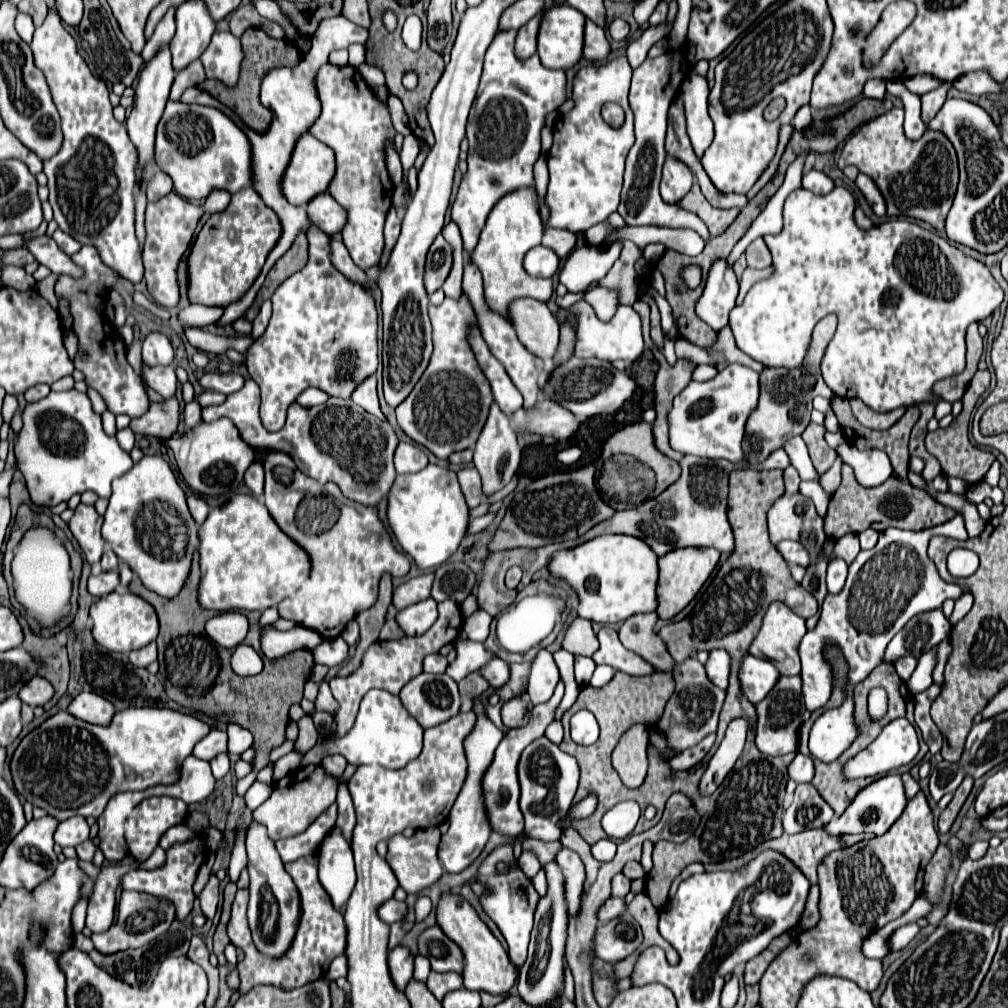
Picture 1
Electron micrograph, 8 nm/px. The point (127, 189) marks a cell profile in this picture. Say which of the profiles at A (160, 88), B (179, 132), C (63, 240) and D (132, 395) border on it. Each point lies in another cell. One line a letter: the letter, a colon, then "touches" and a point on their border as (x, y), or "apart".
A: touches (134, 146)
B: apart
C: touches (71, 236)
D: touches (101, 259)

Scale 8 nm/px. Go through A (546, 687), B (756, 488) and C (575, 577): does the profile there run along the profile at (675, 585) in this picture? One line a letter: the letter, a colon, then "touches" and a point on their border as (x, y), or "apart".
A: apart
B: touches (710, 575)
C: touches (656, 584)

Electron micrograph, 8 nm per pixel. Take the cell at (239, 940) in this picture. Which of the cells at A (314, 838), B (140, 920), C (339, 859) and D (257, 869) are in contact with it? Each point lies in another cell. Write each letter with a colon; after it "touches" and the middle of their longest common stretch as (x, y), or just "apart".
A: touches (301, 858)
B: apart
C: touches (323, 886)
D: touches (297, 926)

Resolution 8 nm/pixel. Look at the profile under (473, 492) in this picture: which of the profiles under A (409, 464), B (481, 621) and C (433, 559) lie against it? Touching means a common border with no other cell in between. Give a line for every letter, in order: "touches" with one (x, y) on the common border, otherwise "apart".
A: apart
B: apart
C: touches (461, 491)

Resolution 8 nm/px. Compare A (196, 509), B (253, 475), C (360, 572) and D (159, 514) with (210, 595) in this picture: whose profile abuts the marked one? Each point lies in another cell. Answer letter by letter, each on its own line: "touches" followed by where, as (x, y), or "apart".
A: touches (207, 515)
B: touches (254, 497)
C: touches (295, 543)
D: touches (198, 538)

